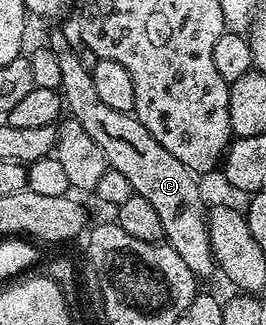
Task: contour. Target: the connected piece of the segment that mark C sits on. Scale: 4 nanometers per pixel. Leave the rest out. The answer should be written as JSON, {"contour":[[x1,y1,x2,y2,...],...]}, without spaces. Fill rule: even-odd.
{"contour":[[60,56,60,92,65,112,88,131,106,156,107,166,120,171,131,183,133,192,152,203,156,215,160,215,165,244,171,245,176,255,184,259,188,271,192,271,195,277,205,279,215,276,216,266,206,226,208,205,202,202,202,189,198,186,199,178,195,173,180,163,176,155,164,151,164,147,152,139,137,117,115,111,100,100,87,62,78,57]]}

